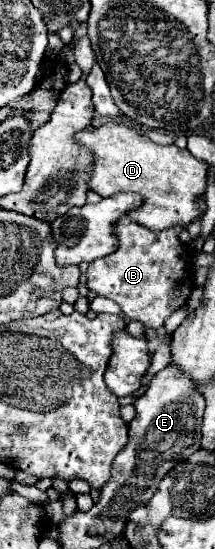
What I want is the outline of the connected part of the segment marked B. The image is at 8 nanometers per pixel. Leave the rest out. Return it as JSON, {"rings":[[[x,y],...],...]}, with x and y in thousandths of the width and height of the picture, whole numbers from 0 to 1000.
{"rings":[[[614,397],[540,408],[558,448],[530,463],[437,474],[409,485],[409,525],[456,539],[530,546],[595,583],[642,583],[688,597],[744,597],[763,583],[874,546],[902,517],[874,495],[884,455],[828,437],[828,415],[707,423]]]}

